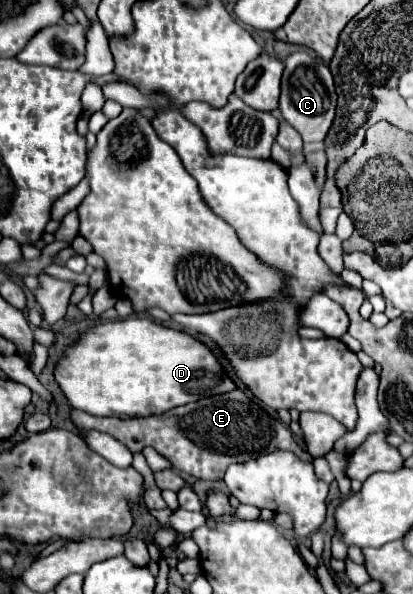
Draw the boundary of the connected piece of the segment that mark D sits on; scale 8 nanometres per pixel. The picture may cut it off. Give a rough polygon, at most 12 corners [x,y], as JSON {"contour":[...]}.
{"contour":[[141,316],[57,364],[69,404],[151,416],[235,390],[203,342]]}

